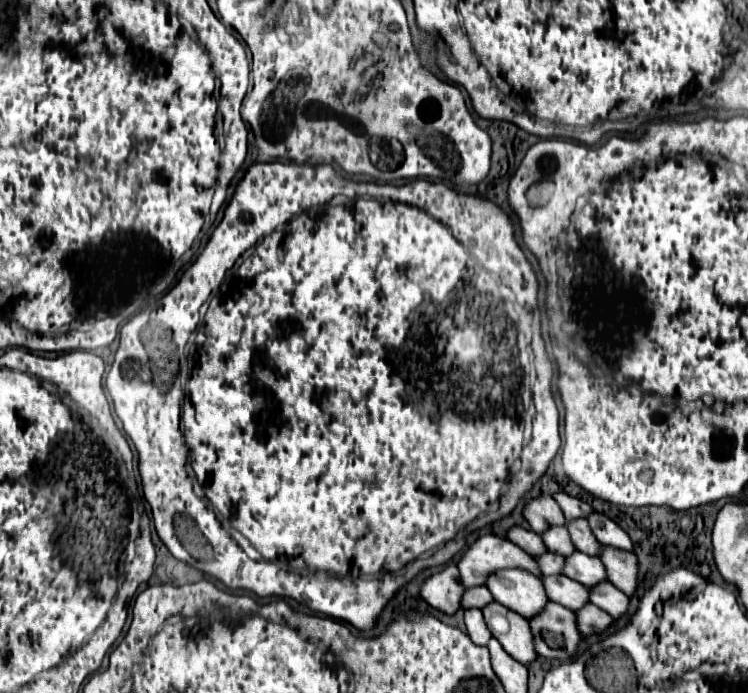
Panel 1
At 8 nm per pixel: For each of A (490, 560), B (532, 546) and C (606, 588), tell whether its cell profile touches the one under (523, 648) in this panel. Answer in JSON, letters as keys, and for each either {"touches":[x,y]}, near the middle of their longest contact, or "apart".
{"A":"apart","B":"apart","C":"apart"}

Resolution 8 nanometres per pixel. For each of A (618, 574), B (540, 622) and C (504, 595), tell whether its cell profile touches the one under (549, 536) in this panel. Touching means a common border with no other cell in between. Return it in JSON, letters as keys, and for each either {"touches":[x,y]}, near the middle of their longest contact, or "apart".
{"A":"apart","B":"apart","C":"apart"}

